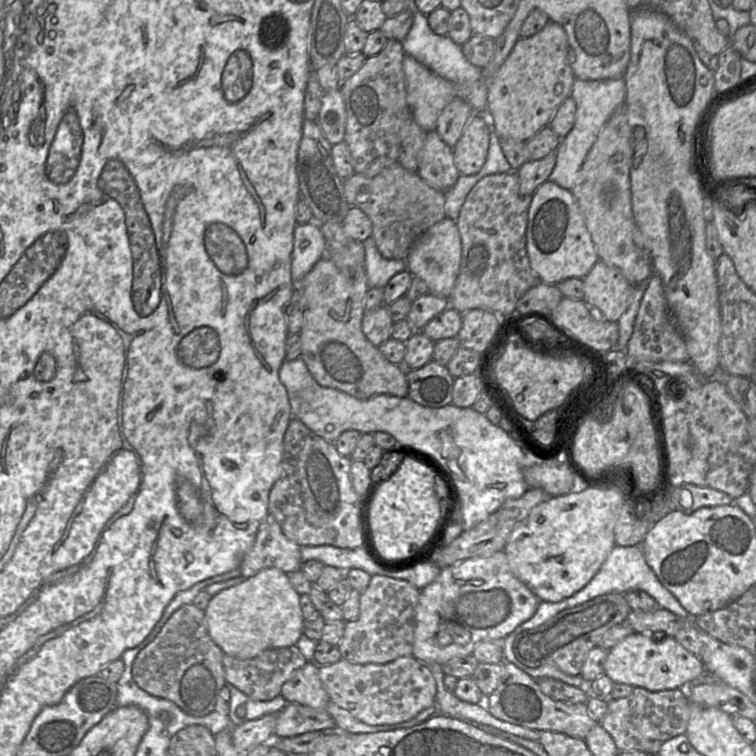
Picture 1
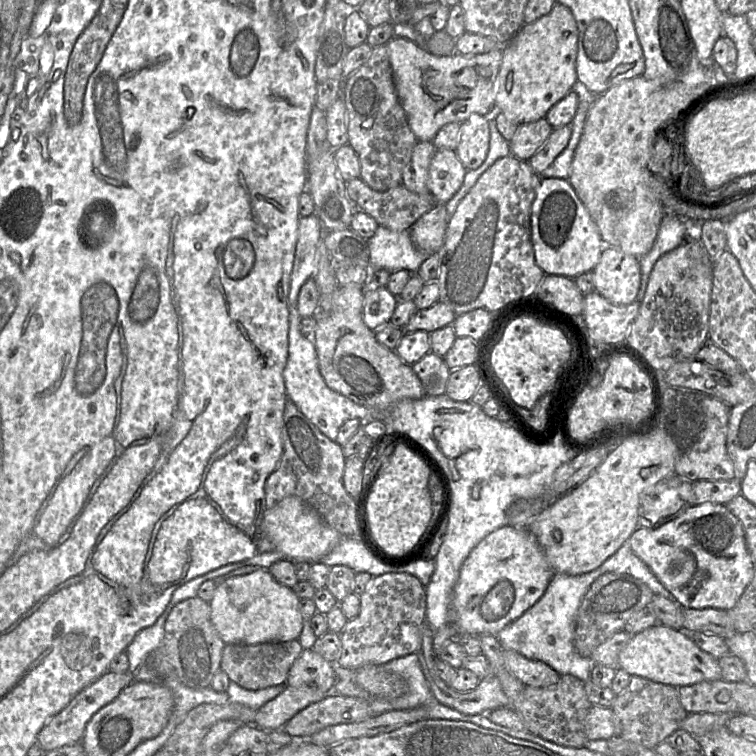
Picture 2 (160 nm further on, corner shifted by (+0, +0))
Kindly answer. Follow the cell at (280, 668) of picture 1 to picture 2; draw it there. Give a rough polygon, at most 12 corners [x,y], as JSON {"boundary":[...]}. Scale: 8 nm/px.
{"boundary":[[298,639],[225,644],[220,668],[252,691],[286,685]]}

